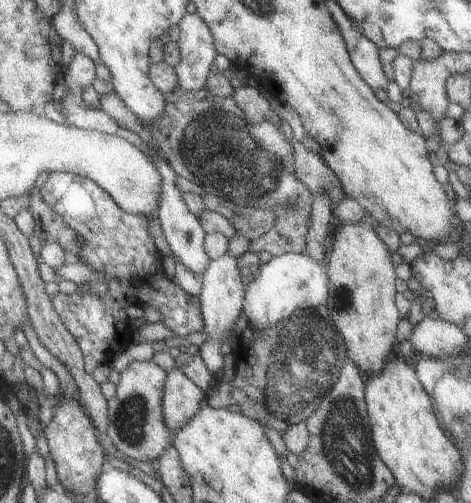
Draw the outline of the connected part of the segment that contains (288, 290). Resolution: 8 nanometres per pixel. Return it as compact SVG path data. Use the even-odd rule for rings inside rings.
M284 253L260 264L258 275L245 287L242 311L248 318L249 328L265 329L299 310L326 307L328 299L330 289L325 261L316 261L303 254Z

